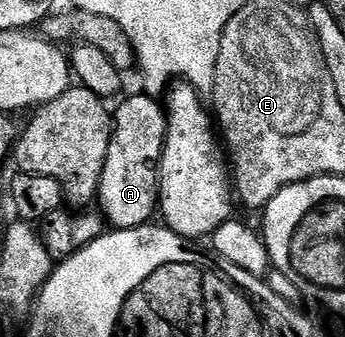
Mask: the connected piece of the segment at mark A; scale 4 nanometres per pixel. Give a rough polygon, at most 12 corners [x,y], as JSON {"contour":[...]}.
{"contour":[[137,92],[115,107],[99,209],[129,230],[158,210],[168,115]]}

